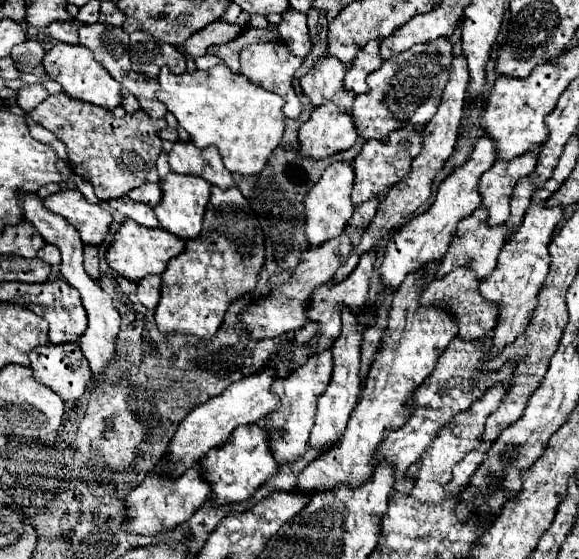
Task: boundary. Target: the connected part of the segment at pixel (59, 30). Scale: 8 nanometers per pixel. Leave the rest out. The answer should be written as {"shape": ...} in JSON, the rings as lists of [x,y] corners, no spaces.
{"shape":[[[70,19],[70,21],[56,21],[52,25],[48,25],[48,35],[56,41],[62,43],[70,43],[70,45],[78,45],[78,29],[80,29],[80,21]]]}

